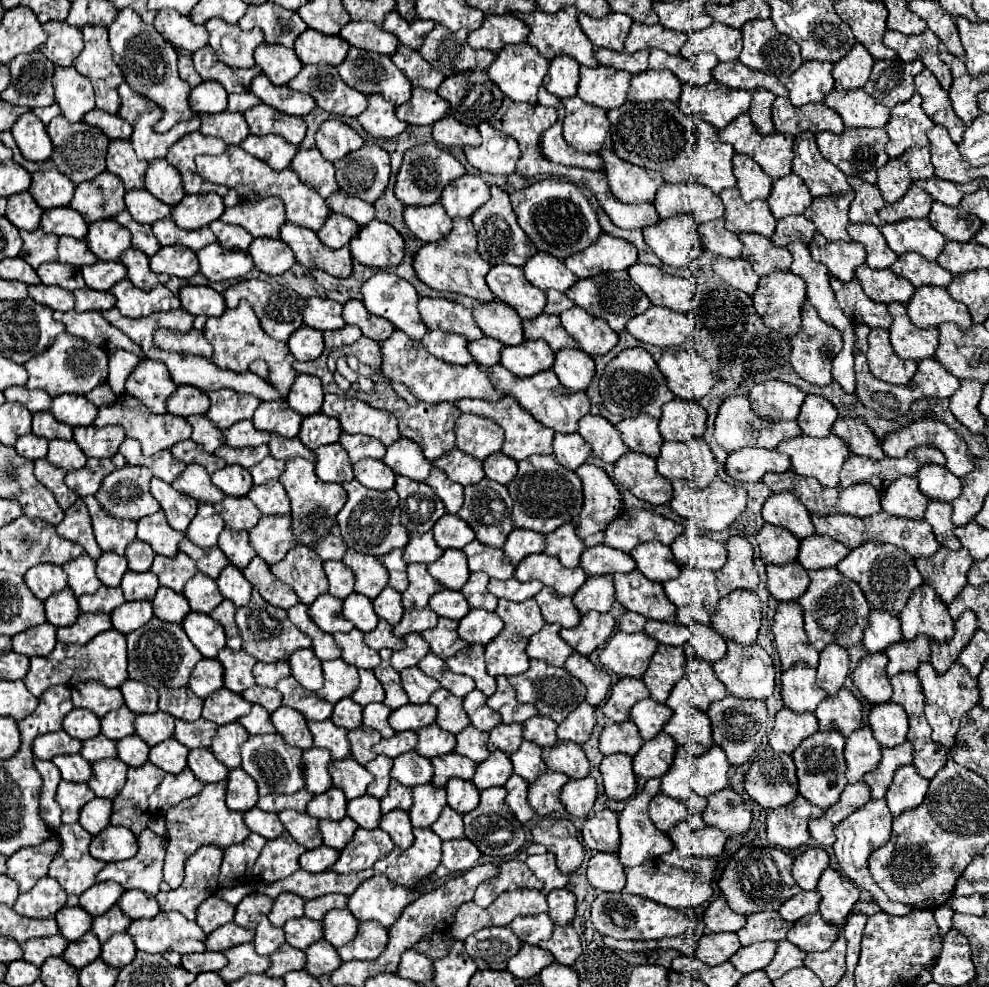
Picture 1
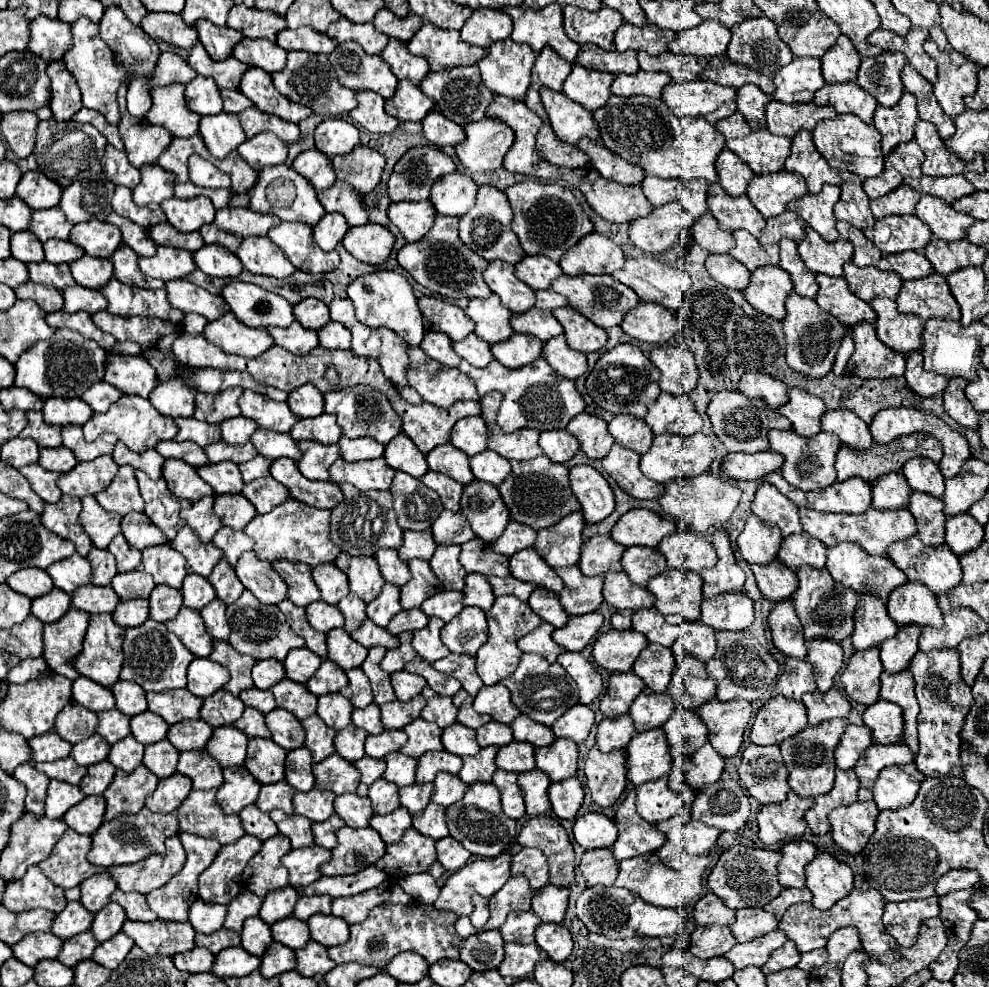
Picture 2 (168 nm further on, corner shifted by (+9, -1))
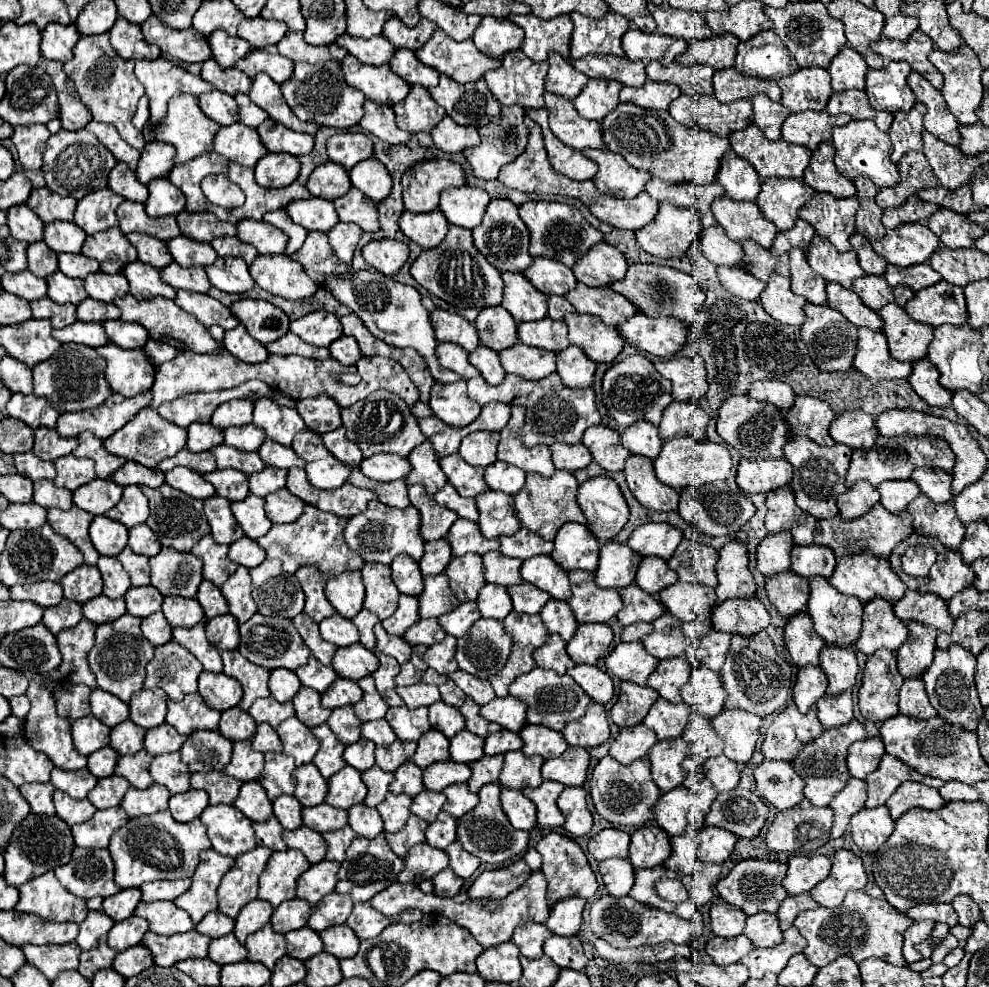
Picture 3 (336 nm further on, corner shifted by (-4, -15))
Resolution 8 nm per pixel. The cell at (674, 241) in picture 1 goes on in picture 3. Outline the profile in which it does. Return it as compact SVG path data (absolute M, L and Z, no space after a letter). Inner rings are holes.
M659 203L657 217L633 231L637 245L661 259L683 255L689 245L699 237L699 211L677 207L673 203Z

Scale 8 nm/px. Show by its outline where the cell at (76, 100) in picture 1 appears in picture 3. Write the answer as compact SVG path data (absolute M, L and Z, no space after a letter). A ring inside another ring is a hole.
M45 59L45 71L51 75L57 97L59 97L59 121L61 121L61 127L65 131L83 129L91 121L91 115L89 115L89 109L83 107L81 99L77 99L77 93L73 91L73 83L63 71L63 63Z

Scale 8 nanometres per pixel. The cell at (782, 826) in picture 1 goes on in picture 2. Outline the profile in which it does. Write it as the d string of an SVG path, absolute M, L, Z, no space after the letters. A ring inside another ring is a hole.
M788 793L786 801L776 805L762 805L758 813L758 837L764 845L776 845L792 841L804 835L808 829L804 821L806 809L814 805L814 799L802 799L796 793Z

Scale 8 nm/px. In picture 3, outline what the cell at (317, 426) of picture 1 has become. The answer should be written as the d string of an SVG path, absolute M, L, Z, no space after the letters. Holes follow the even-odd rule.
M339 427L337 431L325 433L325 435L323 435L323 441L325 441L327 451L329 451L337 461L341 461L343 465L357 467L357 465L361 463L363 453L361 453L361 449L359 449L353 441L347 441L347 439L345 439L345 427Z

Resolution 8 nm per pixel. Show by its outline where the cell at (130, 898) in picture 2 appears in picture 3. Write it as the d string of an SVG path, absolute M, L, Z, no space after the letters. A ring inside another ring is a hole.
M153 901L153 903L139 903L135 915L149 921L149 929L157 935L175 935L191 931L195 925L191 917L175 907L173 901Z

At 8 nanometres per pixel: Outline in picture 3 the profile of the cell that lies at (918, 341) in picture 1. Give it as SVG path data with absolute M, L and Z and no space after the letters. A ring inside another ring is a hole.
M889 303L879 311L883 319L883 333L889 351L897 361L917 361L927 357L927 347L933 337L933 327L913 321L903 307Z

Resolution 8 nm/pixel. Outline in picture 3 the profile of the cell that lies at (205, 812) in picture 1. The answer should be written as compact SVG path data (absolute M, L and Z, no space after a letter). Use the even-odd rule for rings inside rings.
M209 805L201 821L207 827L213 849L221 855L235 857L257 845L253 823L235 805Z

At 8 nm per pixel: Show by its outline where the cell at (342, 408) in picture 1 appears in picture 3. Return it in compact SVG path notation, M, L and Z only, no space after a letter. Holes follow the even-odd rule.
M391 391L371 393L367 399L355 403L351 407L345 407L341 411L341 417L343 417L343 427L347 429L345 437L359 445L359 449L363 451L363 457L371 457L377 453L395 453L399 457L407 457L417 445L421 445L425 441L425 437L421 435L417 417L411 413L411 409L405 405L405 401Z

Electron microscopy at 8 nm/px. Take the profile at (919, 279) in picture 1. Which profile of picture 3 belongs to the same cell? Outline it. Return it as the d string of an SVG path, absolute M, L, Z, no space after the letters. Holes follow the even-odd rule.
M919 263L919 265L911 265L911 267L887 265L885 279L887 279L889 287L907 285L911 291L919 291L923 287L929 287L929 285L935 285L937 281L941 281L941 275L937 271L933 271L929 263Z

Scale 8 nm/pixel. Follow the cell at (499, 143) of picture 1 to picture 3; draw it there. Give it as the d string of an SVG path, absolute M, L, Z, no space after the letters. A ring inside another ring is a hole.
M509 105L509 107L501 107L501 113L497 117L493 117L489 125L479 127L481 143L475 145L475 147L467 147L463 151L463 155L469 161L475 177L485 179L485 181L497 179L497 171L503 165L515 161L525 151L529 131L527 131L527 127L523 123L523 117L525 117L525 107L521 107L521 105Z

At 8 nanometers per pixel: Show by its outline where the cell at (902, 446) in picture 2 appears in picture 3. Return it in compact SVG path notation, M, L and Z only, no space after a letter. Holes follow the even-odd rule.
M877 435L875 445L867 451L855 449L851 457L851 467L847 471L847 487L855 485L857 481L869 481L871 485L879 485L883 481L891 479L909 479L913 469L917 467L939 467L945 471L951 471L955 465L955 453L949 449L949 443L941 437L933 435Z

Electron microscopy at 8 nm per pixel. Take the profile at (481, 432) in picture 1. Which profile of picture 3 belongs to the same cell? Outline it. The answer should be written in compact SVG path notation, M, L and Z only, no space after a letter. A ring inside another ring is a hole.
M473 431L473 433L469 433L461 441L459 455L469 465L489 467L491 463L497 461L497 457L495 457L497 443L499 443L499 433L493 433L493 431Z

